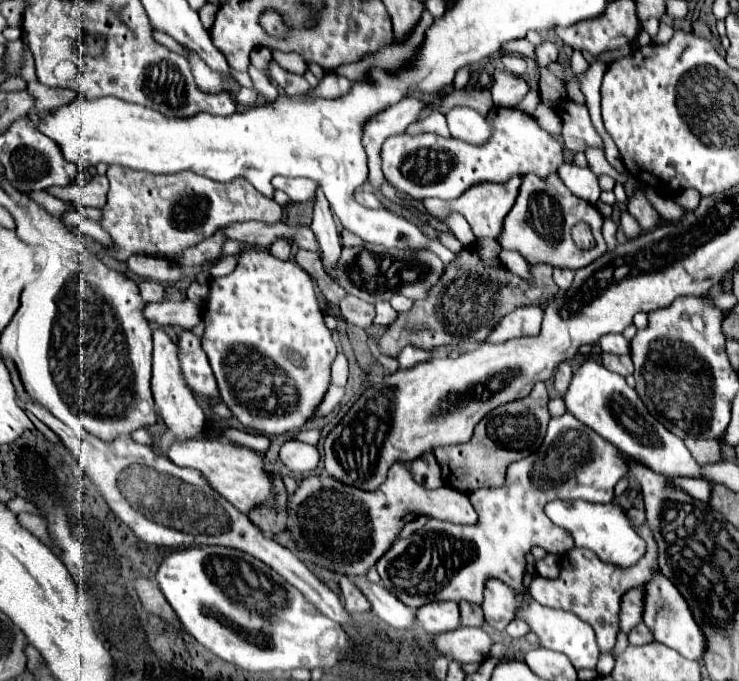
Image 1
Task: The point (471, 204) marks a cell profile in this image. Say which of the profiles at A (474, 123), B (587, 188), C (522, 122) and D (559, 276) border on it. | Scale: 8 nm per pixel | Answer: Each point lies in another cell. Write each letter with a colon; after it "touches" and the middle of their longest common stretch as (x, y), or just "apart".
A: apart
B: apart
C: touches (470, 186)
D: apart

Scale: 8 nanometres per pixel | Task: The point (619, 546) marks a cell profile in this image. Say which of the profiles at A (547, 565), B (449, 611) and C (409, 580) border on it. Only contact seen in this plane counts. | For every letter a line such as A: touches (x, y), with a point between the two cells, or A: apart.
A: apart
B: apart
C: touches (568, 500)

